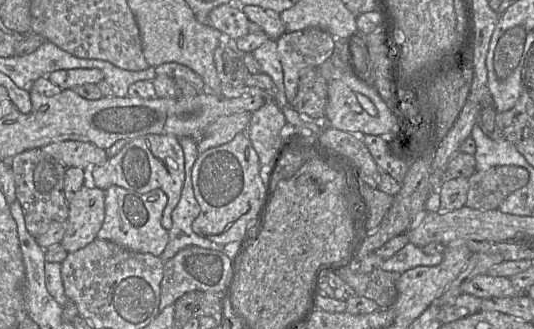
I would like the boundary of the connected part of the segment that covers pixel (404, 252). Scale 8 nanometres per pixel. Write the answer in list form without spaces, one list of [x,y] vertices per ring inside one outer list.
[[[408,242],[392,257],[384,260],[380,268],[402,274],[417,266],[436,266],[441,263],[442,259],[442,254],[425,254],[422,248]]]

